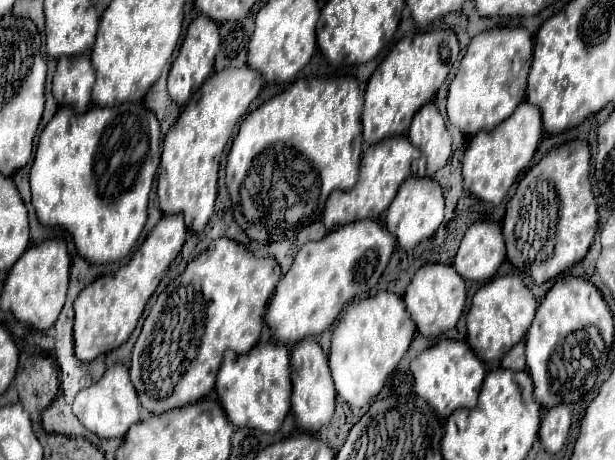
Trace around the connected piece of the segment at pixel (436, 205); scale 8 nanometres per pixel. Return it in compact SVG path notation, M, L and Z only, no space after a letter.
M406 178L386 212L386 228L394 234L400 248L410 250L430 238L444 220L444 194L432 178Z

